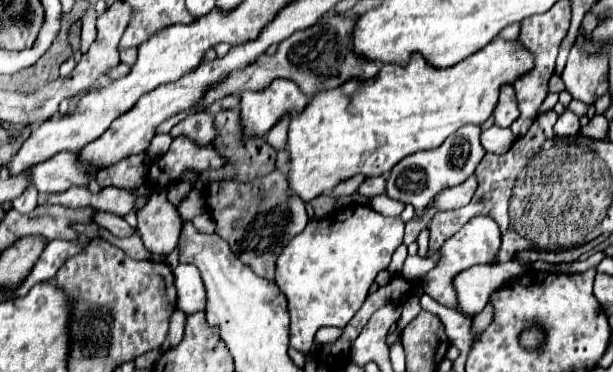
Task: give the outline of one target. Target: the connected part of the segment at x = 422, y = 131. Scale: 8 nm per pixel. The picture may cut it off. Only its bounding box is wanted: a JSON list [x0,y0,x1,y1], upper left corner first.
[289,38,533,202]

